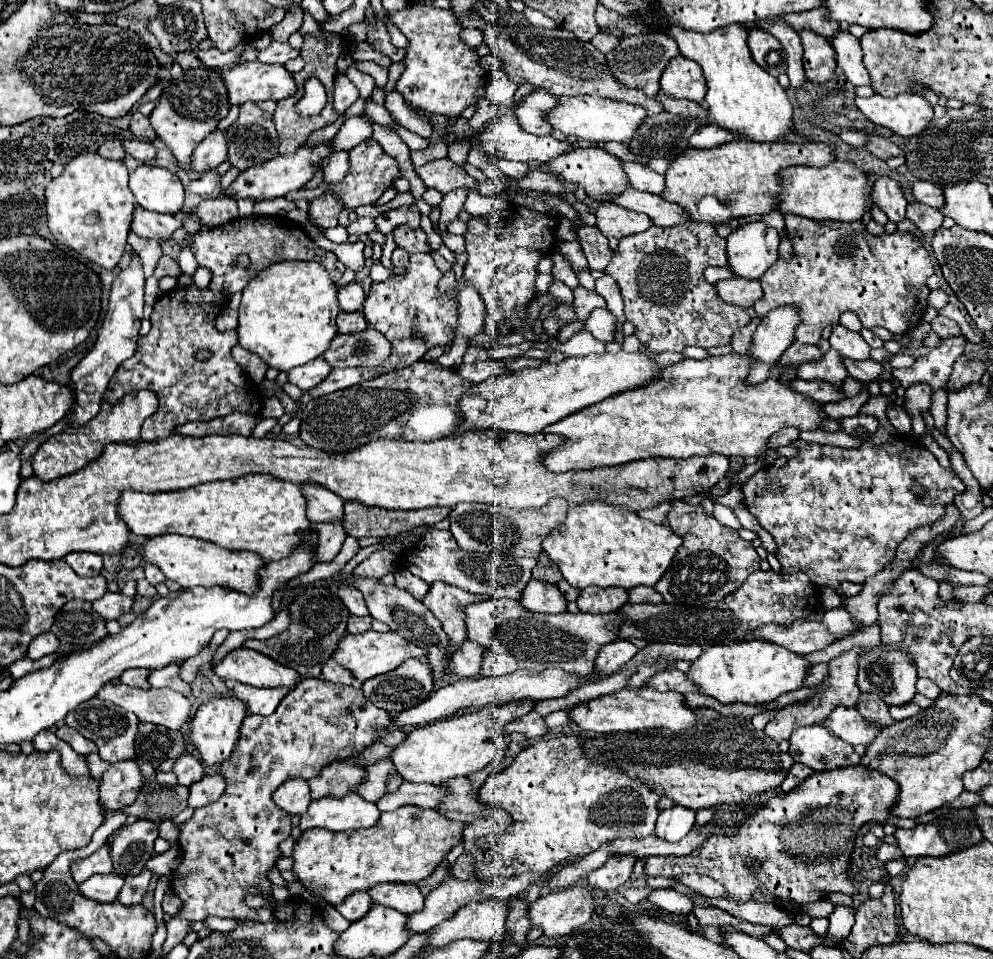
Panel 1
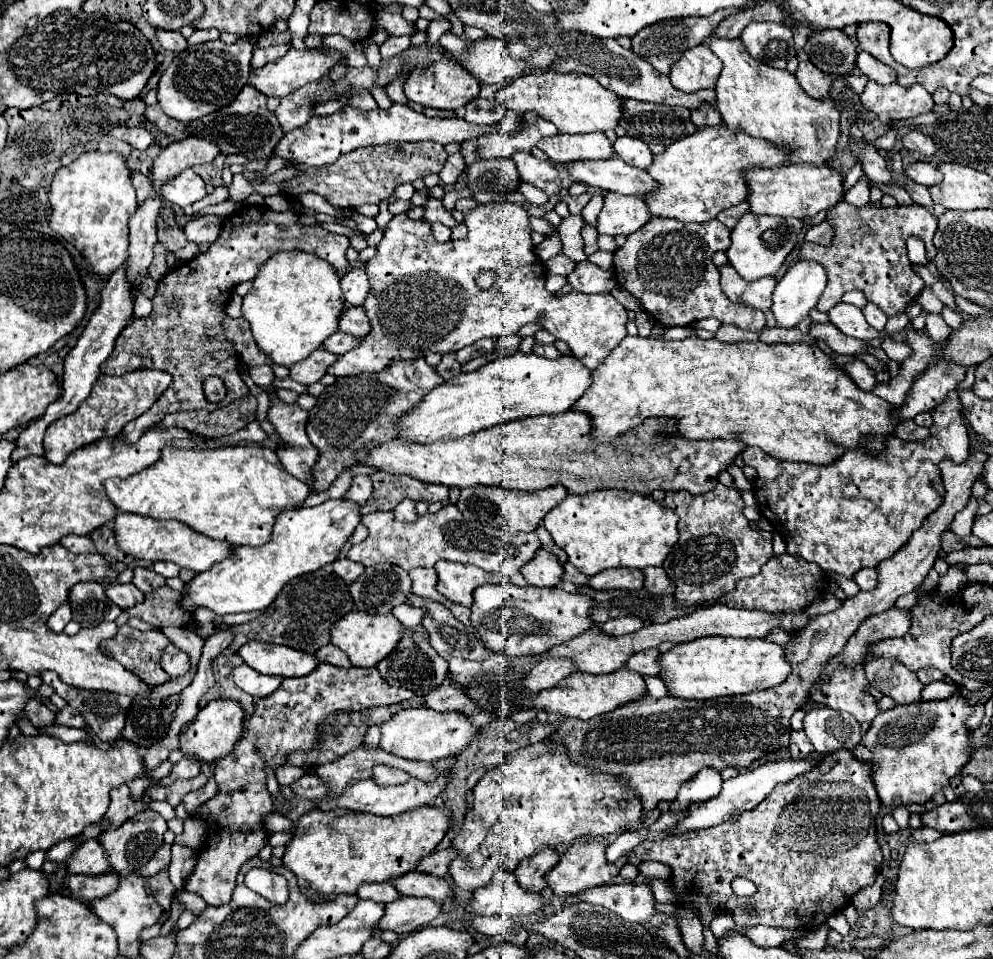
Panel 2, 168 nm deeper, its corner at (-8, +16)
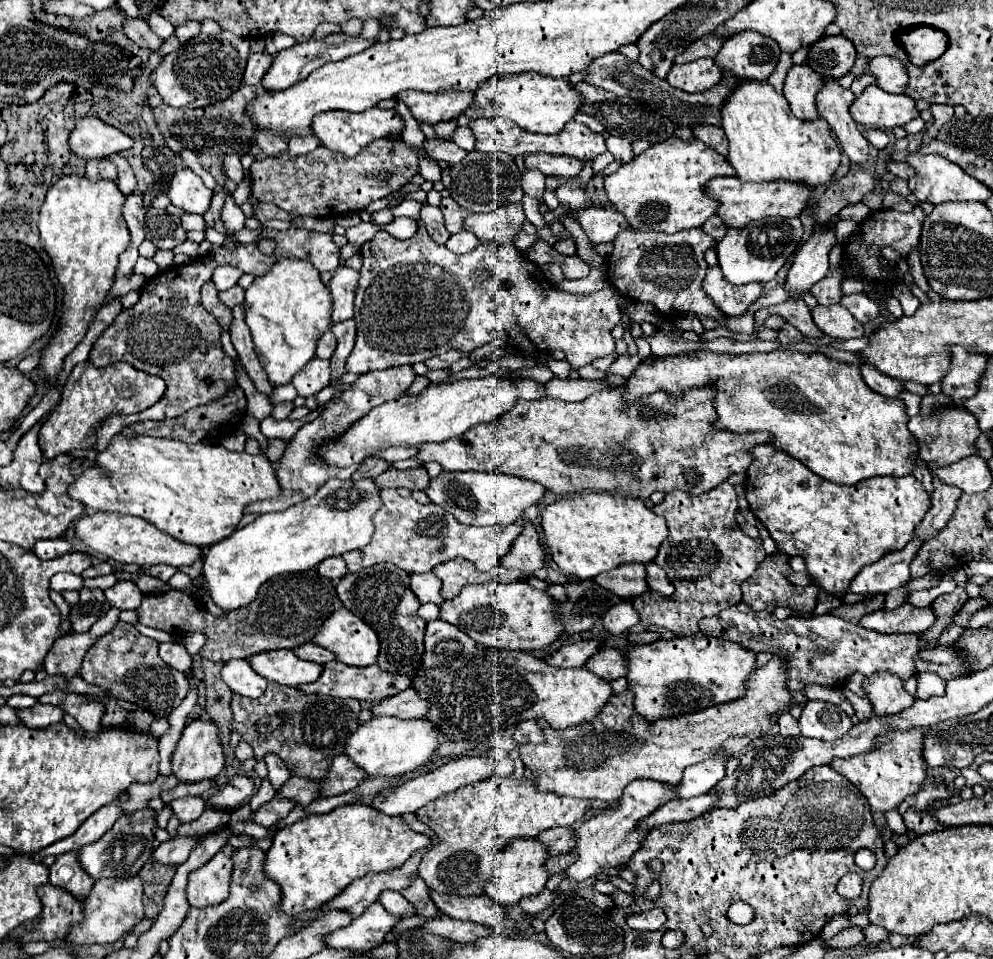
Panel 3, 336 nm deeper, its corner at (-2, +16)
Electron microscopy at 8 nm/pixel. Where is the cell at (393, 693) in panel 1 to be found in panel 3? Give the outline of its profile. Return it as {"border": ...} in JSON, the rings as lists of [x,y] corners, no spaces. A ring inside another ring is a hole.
{"border":[[[375,564],[357,574],[345,574],[337,584],[337,596],[345,608],[363,618],[377,632],[381,640],[379,668],[413,678],[423,662],[423,634],[427,622],[417,616],[419,600],[409,588],[409,574],[393,564]]]}

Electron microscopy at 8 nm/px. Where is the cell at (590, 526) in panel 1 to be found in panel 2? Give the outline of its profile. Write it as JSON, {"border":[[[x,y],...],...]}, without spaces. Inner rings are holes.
{"border":[[[609,490],[569,494],[543,520],[555,544],[585,576],[595,576],[601,570],[621,566],[639,570],[647,566],[661,566],[671,546],[679,540],[677,522],[677,514],[669,512],[669,508],[653,498]]]}

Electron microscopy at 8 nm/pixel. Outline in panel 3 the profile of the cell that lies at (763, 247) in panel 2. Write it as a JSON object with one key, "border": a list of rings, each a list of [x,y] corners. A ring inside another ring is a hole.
{"border":[[[763,218],[753,220],[745,228],[729,228],[723,240],[717,244],[717,258],[723,276],[731,284],[749,282],[769,282],[775,278],[779,268],[797,250],[803,236],[803,226],[799,218]]]}

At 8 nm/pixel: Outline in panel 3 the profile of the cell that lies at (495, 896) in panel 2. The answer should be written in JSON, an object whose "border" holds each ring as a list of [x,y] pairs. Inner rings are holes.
{"border":[[[517,838],[503,852],[515,852],[515,858],[513,862],[503,862],[503,870],[497,874],[497,882],[489,882],[485,888],[485,894],[501,906],[515,906],[519,904],[519,900],[527,896],[537,896],[549,880],[549,874],[543,868],[547,860],[545,846],[535,838]]]}

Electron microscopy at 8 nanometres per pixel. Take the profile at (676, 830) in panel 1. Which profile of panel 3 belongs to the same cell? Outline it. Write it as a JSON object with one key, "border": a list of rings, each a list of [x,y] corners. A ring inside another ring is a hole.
{"border":[[[711,758],[705,762],[699,762],[691,768],[685,768],[683,780],[677,788],[677,798],[693,798],[693,796],[701,796],[707,794],[723,776],[725,776],[725,758]]]}

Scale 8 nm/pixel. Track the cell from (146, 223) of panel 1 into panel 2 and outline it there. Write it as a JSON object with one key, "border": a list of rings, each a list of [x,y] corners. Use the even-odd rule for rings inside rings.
{"border":[[[133,172],[131,174],[131,180],[133,180],[133,188],[137,190],[137,202],[145,200],[145,196],[149,196],[149,192],[153,192],[153,186],[151,186],[151,180],[147,176],[143,176],[141,172]]]}

